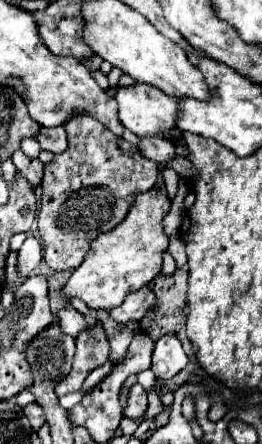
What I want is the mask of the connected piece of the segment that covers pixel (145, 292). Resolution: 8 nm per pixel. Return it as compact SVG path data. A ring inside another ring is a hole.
M149 285L141 287L141 291L135 291L135 293L129 293L123 301L121 307L109 311L111 319L117 321L121 327L125 327L129 321L137 321L145 315L145 311L155 303L155 295L153 295L153 289Z

